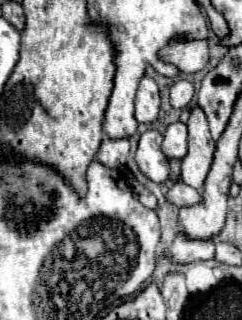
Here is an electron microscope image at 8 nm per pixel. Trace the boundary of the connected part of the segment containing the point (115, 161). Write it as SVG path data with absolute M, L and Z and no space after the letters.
M104 139L96 159L110 169L120 169L126 165L128 147L130 147L128 139Z

